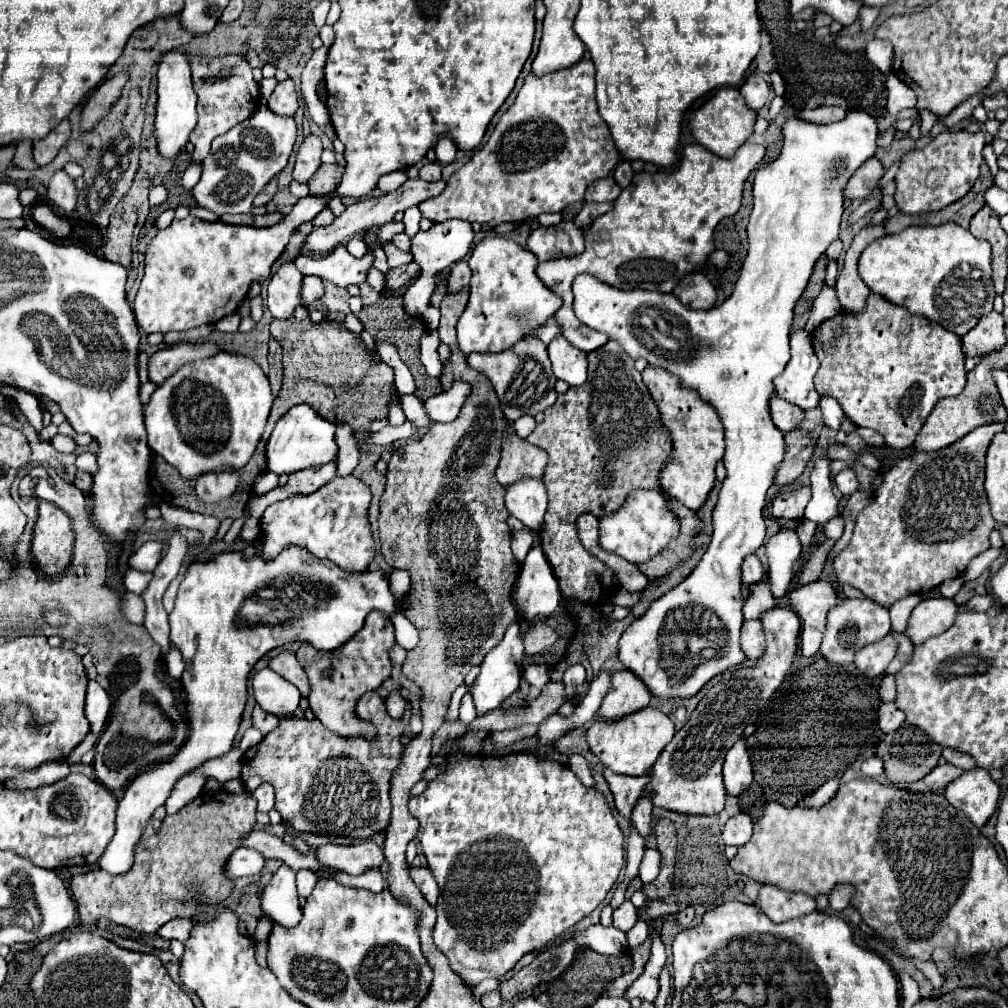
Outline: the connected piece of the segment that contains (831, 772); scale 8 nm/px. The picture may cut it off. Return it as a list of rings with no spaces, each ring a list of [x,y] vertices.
[[[818,659],[804,669],[792,671],[782,681],[782,685],[766,703],[764,711],[758,715],[756,731],[746,737],[746,747],[754,765],[754,781],[762,787],[768,799],[778,801],[788,809],[794,807],[800,799],[808,797],[826,781],[842,777],[858,757],[882,741],[884,733],[876,721],[876,709],[880,705],[876,693],[878,683],[880,679],[864,679],[858,671],[850,673],[848,669],[832,665],[826,659]]]

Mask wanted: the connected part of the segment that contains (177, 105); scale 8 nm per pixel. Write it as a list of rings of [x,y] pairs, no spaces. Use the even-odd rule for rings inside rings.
[[[178,51],[160,55],[156,77],[158,77],[158,85],[156,85],[158,101],[156,101],[156,119],[154,119],[154,139],[158,145],[158,153],[164,159],[172,159],[188,143],[188,137],[192,129],[196,127],[196,117],[198,117],[196,115],[196,93],[192,89],[188,61]]]

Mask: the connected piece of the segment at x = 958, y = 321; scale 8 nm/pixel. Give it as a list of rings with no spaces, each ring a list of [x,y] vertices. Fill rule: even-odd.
[[[942,223],[934,227],[908,227],[894,235],[884,235],[872,241],[860,255],[858,271],[862,281],[876,291],[878,295],[886,297],[888,301],[910,309],[912,313],[924,315],[934,323],[954,331],[956,335],[964,335],[972,329],[978,319],[992,311],[992,301],[996,297],[992,287],[992,267],[990,267],[990,243],[974,237],[968,229]]]

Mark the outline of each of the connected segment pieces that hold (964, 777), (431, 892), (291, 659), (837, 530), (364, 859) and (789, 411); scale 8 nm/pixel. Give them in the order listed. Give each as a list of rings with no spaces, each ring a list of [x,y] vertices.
[[[976,767],[950,781],[944,789],[944,797],[976,827],[982,827],[996,809],[1000,787],[990,779],[990,773],[986,769]]]
[[[412,867],[412,869],[410,869],[410,877],[412,877],[412,881],[420,887],[422,895],[426,897],[426,901],[428,901],[430,905],[436,905],[438,885],[436,885],[436,879],[434,879],[434,875],[430,873],[430,869],[426,869],[426,867]]]
[[[282,651],[280,655],[276,655],[274,659],[270,659],[268,667],[272,671],[276,671],[278,675],[282,675],[284,679],[288,679],[292,685],[296,685],[302,695],[308,695],[308,681],[306,681],[306,673],[302,669],[302,665],[298,663],[296,655],[290,651]]]
[[[838,515],[838,517],[834,517],[830,523],[826,523],[824,525],[824,535],[826,537],[830,537],[830,539],[840,539],[842,537],[842,533],[844,533],[844,519],[842,519],[842,515]]]
[[[371,839],[364,840],[358,845],[320,845],[316,847],[316,859],[320,865],[328,869],[354,876],[372,867],[379,869],[385,861],[382,849]]]
[[[772,395],[772,399],[770,399],[770,415],[772,415],[772,423],[784,433],[792,431],[794,427],[798,427],[804,421],[804,411],[798,409],[796,405],[780,399],[778,395]]]

